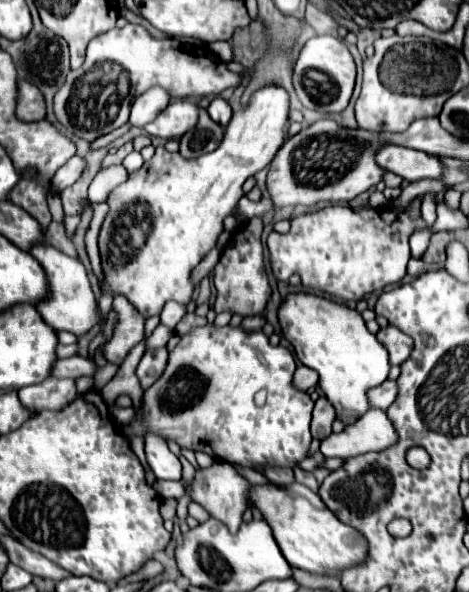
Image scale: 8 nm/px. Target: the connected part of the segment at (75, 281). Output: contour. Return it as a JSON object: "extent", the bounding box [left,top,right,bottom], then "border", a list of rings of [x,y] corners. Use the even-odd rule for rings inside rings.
{"extent":[32,246,104,336],"border":[[[34,246],[32,256],[40,262],[40,266],[48,274],[48,282],[50,282],[50,302],[46,302],[46,306],[38,306],[38,312],[44,318],[44,322],[50,324],[56,332],[66,330],[76,336],[84,336],[94,326],[100,326],[104,320],[102,310],[92,292],[84,264],[78,258],[70,258],[52,246]]]}

